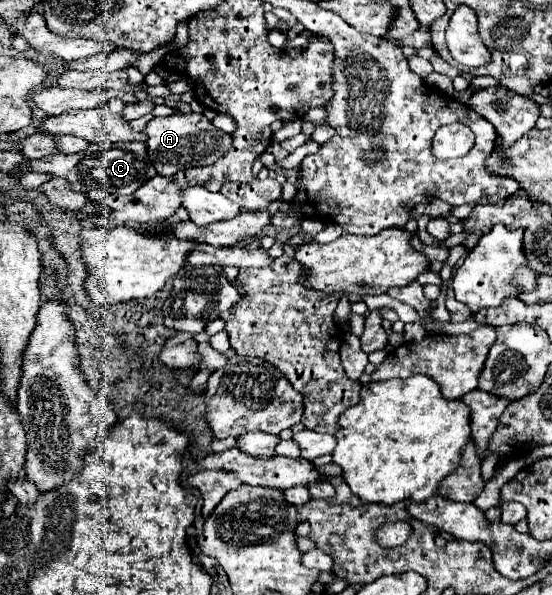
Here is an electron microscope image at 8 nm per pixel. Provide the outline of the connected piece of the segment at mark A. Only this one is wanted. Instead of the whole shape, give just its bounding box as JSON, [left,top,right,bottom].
[146,113,232,175]

